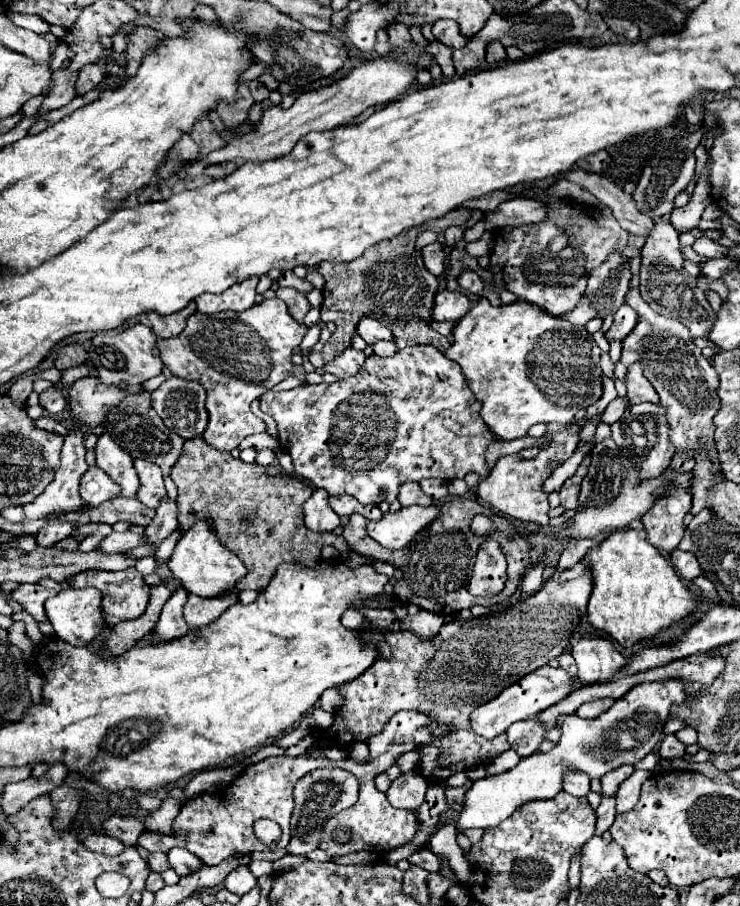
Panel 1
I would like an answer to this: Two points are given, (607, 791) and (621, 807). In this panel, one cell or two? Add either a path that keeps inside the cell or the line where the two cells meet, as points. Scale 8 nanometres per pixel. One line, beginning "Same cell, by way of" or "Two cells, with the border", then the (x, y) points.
Two cells, with the border (615, 796), (618, 792), (618, 789), (620, 788), (620, 785), (622, 784), (622, 781), (625, 781), (635, 770)

